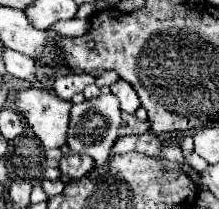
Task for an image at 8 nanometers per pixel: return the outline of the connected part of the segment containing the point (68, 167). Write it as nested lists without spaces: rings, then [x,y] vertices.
[[[66,154],[60,160],[60,170],[64,174],[68,174],[70,178],[82,178],[92,168],[94,168],[94,160],[90,160],[90,156],[86,156],[86,154]]]

